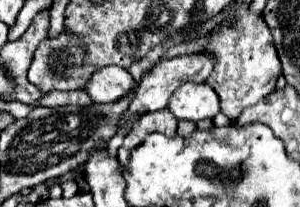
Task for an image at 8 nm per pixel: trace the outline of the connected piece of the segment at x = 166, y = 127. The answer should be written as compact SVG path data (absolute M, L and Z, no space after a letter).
M156 111L150 115L142 115L142 119L138 119L130 133L124 137L122 147L118 149L118 161L128 167L130 161L130 151L136 149L138 145L142 145L142 141L150 135L150 133L164 133L168 137L176 135L176 125L178 121L174 119L174 115L170 115L170 111Z

